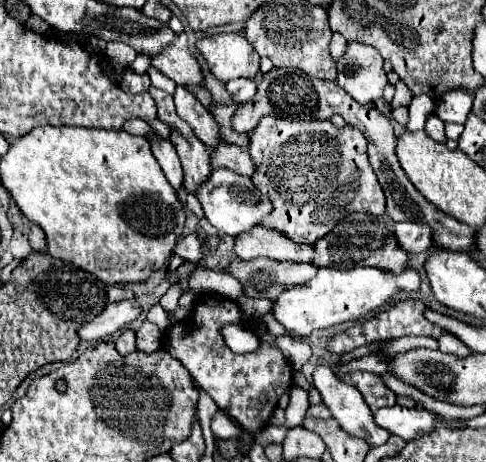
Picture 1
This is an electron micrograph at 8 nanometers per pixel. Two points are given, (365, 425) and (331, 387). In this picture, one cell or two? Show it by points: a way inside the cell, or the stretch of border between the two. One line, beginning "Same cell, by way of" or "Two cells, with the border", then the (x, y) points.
Same cell, by way of (341, 413)

